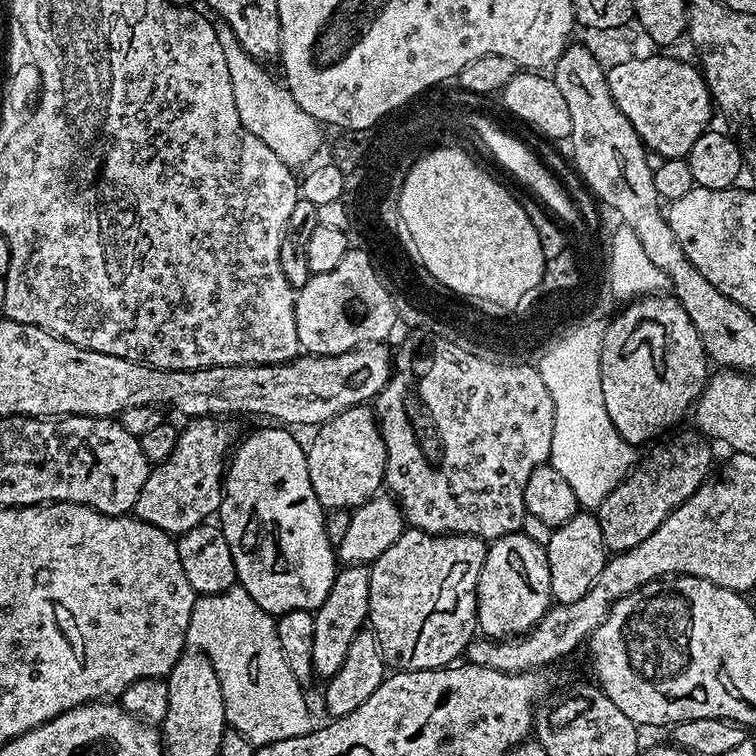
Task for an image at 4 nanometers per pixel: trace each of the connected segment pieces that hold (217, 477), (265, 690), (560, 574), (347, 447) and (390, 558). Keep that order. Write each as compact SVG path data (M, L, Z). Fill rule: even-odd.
M198 416L187 421L185 428L179 429L176 445L161 464L155 465L146 478L146 486L142 486L142 494L138 494L138 502L134 509L137 520L150 522L150 526L158 526L158 530L179 534L189 532L194 526L205 523L220 511L220 502L224 499L224 474L226 461L237 443L236 428L231 419L214 416Z
M233 586L226 592L219 592L216 596L200 596L194 606L194 610L190 614L190 626L188 627L186 640L195 651L203 652L204 655L210 658L210 662L218 674L218 682L222 686L224 719L231 727L240 731L252 744L255 746L273 744L274 742L282 742L286 738L294 738L312 731L314 721L312 721L311 714L308 713L308 700L304 697L305 689L296 681L294 674L290 674L290 666L286 666L286 658L282 658L282 646L278 646L276 620L266 610L262 610L262 606L258 606L258 602L254 602L254 598L247 596L243 588Z
M577 512L577 514L562 526L549 533L549 540L545 543L547 561L550 562L550 584L553 601L559 604L569 604L584 597L593 587L607 564L608 551L605 539L602 538L602 528L599 517L590 512Z
M371 407L351 408L315 429L316 437L312 445L307 445L308 469L310 470L310 486L314 486L314 494L318 494L318 502L325 510L360 508L381 491L386 470L386 442L380 433L378 417Z
M409 527L378 559L372 561L370 567L370 606L368 607L367 623L370 630L378 638L378 646L384 655L385 665L389 669L401 672L417 672L418 670L434 670L435 668L447 668L455 665L468 651L468 643L477 635L476 623L476 591L478 590L478 578L482 574L482 566L486 562L488 544L478 536L435 536L429 532L423 532L414 527Z

